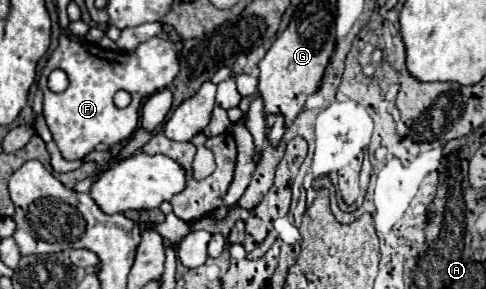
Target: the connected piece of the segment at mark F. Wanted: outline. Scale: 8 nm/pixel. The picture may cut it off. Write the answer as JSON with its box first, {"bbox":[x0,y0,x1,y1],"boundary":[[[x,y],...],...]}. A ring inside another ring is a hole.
{"bbox":[38,34,178,160],"boundary":[[[60,34],[58,48],[50,54],[46,66],[40,72],[38,86],[44,92],[42,114],[58,144],[64,160],[78,160],[90,154],[98,144],[114,146],[132,138],[138,128],[138,112],[142,102],[172,84],[178,76],[178,58],[174,44],[166,36],[154,36],[142,42],[132,54],[104,50],[92,42],[76,42]],[[54,68],[62,68],[68,74],[68,88],[62,94],[54,94],[48,86],[48,74]],[[118,90],[130,92],[132,100],[126,108],[114,106],[114,94]]]}

